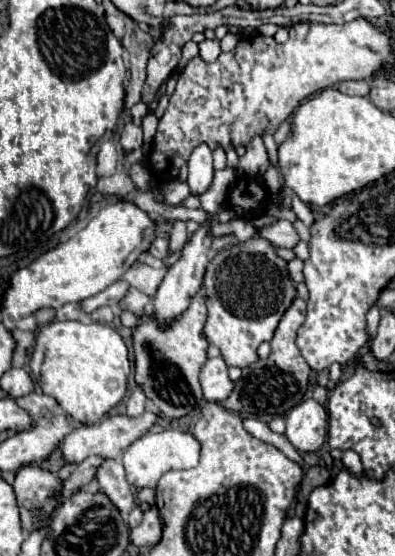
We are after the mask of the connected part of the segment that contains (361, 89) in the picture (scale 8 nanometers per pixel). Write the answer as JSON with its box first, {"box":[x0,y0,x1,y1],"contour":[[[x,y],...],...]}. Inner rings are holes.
{"box":[337,79,369,95],"contour":[[[365,79],[361,81],[341,81],[337,83],[337,89],[341,93],[347,93],[347,95],[369,95],[369,83]]]}

